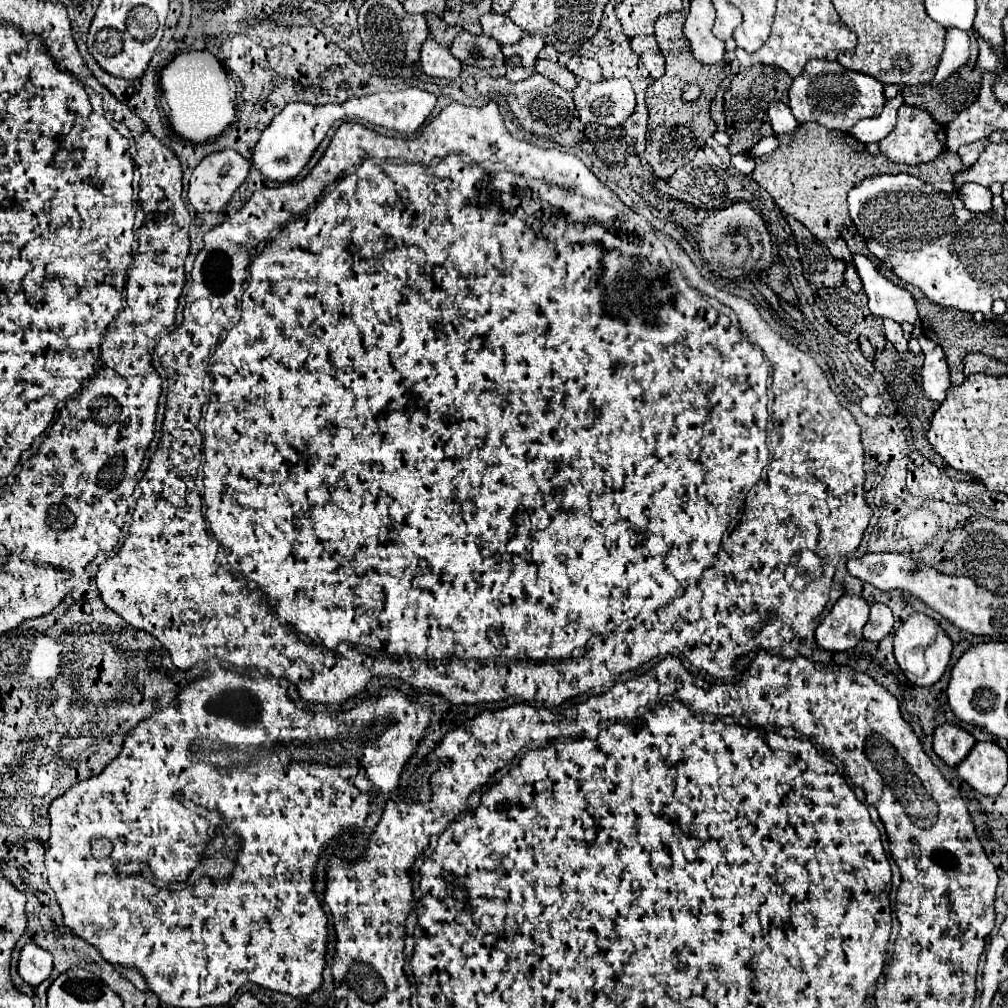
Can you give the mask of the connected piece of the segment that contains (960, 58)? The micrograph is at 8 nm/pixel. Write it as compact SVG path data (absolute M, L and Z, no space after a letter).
M947 29L945 51L937 69L933 83L941 83L953 71L957 71L969 59L969 31L963 29Z

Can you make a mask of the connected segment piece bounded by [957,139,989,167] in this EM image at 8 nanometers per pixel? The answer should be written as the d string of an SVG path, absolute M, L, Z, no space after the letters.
M981 139L981 141L975 141L975 143L969 143L969 145L963 145L957 153L959 153L959 157L961 157L961 161L963 161L963 165L965 167L971 167L971 165L975 165L975 161L977 161L977 157L983 153L983 149L987 147L987 139Z

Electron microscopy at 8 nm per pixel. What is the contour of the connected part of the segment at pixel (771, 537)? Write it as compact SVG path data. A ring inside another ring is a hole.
M453 101L453 103L449 103L449 105L447 105L447 107L445 107L445 109L443 109L443 111L441 111L441 113L439 113L439 115L437 115L437 117L435 117L435 119L433 119L433 121L431 121L431 123L429 123L429 125L427 125L427 127L425 127L425 131L423 131L423 133L421 133L421 135L419 135L419 137L415 137L415 139L403 139L403 137L385 137L385 135L379 135L379 133L373 133L373 129L367 129L367 127L365 127L365 125L361 125L361 123L353 123L353 121L345 121L345 123L341 123L341 125L339 125L339 127L337 127L337 131L335 131L335 135L333 135L333 139L331 139L331 143L329 143L329 147L327 147L327 149L325 149L325 155L323 155L323 157L321 157L321 159L319 159L319 163L317 163L317 165L315 165L315 167L313 167L313 169L311 169L311 173L309 173L309 175L307 175L307 177L305 177L305 179L301 179L301 183L287 183L287 185L283 185L283 187L265 187L265 189L261 189L261 191L255 191L255 193L253 193L253 195L251 195L251 197L249 197L249 201L245 201L245 205L243 205L243 207L241 207L241 209L239 209L239 211L237 211L237 215L235 215L235 217L229 217L229 219L227 219L227 221L223 221L223 223L221 223L221 225L217 225L217 227L215 227L215 229L211 229L211 231L209 231L209 233L207 233L207 235L205 235L205 245L203 245L203 249L201 249L201 251L199 251L199 255L197 255L197 259L195 259L195 265L193 265L193 271L191 271L191 277L193 277L193 285L191 285L191 291L189 291L189 293L187 293L187 297L185 297L185 311L183 311L183 323L181 323L181 325L179 325L179 327L177 327L177 329L175 329L175 331L171 331L171 333L169 333L169 335L165 335L165 337L161 337L161 341L159 341L159 345L157 345L157 347L155 347L155 353L157 353L157 355L159 355L159 359L161 359L161 367L163 367L163 375L165 375L165 377L167 377L167 379L169 379L169 383L167 383L167 391L166 391L166 406L165 406L165 413L164 413L164 421L163 421L163 437L161 437L161 441L159 441L159 447L157 447L157 451L155 451L155 455L153 455L153 457L151 457L151 463L149 463L149 467L147 467L147 471L145 471L145 475L143 475L143 479L141 479L141 481L139 481L139 487L141 487L141 497L139 497L139 499L137 499L137 507L135 507L135 511L133 511L133 523L131 523L131 527L129 527L129 535L127 535L127 539L125 539L125 543L123 543L123 547L121 547L121 549L119 549L119 553L117 553L117 555L115 555L115 557L113 557L113 559L107 559L107 561L105 561L105 563L101 563L101 565L99 565L99 573L97 573L97 589L99 589L99 593L101 593L101 597L103 597L103 601L105 601L105 605L107 605L107 607L109 607L109 609L113 609L113 611L115 611L115 613L117 613L117 615L121 615L121 617L123 617L123 619L125 619L125 621L127 621L127 623L129 623L129 625L133 625L133 627L135 627L135 629L141 629L141 631L147 631L147 633L151 633L151 635L153 635L153 637L157 637L157 639L159 639L159 641L161 641L161 643L163 643L163 647L165 647L165 649L167 649L167 651L169 651L169 653L171 653L171 661L173 661L173 663L175 663L175 667L179 667L179 669L181 669L181 671L185 671L185 672L184 672L184 673L185 673L185 675L187 675L187 674L186 674L186 671L187 671L187 669L191 669L191 667L197 667L197 666L199 666L199 667L206 667L206 668L209 668L209 671L208 671L208 672L205 672L205 673L204 673L204 674L202 674L202 675L201 675L201 676L199 676L199 677L205 677L205 675L209 675L209 673L211 673L211 671L213 671L213 669L215 669L215 665L219 665L219 667L223 667L223 669L225 669L225 671L235 671L235 673L239 673L239 675L245 675L245 677L249 677L249 679L253 679L253 678L252 678L252 677L251 677L251 676L249 676L249 675L248 675L248 674L247 674L247 673L245 673L245 672L244 672L244 669L247 669L247 671L251 671L251 673L253 673L253 675L263 675L263 677L269 677L269 675L273 675L273 677L285 677L285 679L287 679L287 681L291 681L291 683L293 683L293 685L295 685L295 687L297 687L297 695L299 695L299 699L301 699L301 701L305 701L305 703L307 703L307 705L319 705L319 703L323 703L323 705L339 705L339 707L341 707L341 705L343 705L343 703L347 703L347 701L349 701L349 699L351 699L351 697L355 697L355 695L359 695L359 693L363 693L363 691L365 691L365 689L367 689L367 685L369 685L369 681L371 681L371 679L373 679L373 677L397 677L397 679L401 679L401 681L405 681L405 683L409 683L409 685L411 685L411 687L413 687L413 689L417 689L417 691L423 691L423 689L427 689L427 691L433 691L433 693L437 693L437 695L441 695L441 697L443 697L443 699L445 699L445 701L449 701L449 703L453 703L453 705L461 705L461 703L482 703L482 702L493 702L493 701L499 701L499 700L504 700L504 699L507 699L507 697L513 697L513 695L519 695L519 698L521 698L521 699L522 699L522 701L524 701L524 702L527 702L527 703L529 703L529 704L532 704L532 705L537 705L537 706L539 706L539 707L545 707L545 709L553 709L553 707L557 707L557 705L561 705L561 703L563 703L563 701L567 701L567 699L571 699L571 697L575 697L575 695L583 695L583 693L591 693L591 694L595 694L595 695L600 695L600 694L601 694L601 693L603 693L603 692L604 692L604 691L605 691L605 688L606 688L606 689L607 689L607 687L609 687L609 686L610 686L610 685L611 685L611 683L613 683L613 679L615 679L615 675L621 675L621 673L625 673L625 671L631 671L631 669L637 669L637 667L639 667L639 665L641 665L641 663L645 663L645 661L651 661L651 659L657 659L657 657L665 657L665 655L675 655L675 657L677 657L677 658L679 658L679 659L680 659L680 660L681 660L681 661L682 661L682 663L683 663L683 665L684 665L684 666L685 666L685 667L686 667L686 669L687 669L687 670L688 670L688 671L690 671L690 672L691 672L691 673L692 673L692 674L693 674L693 675L695 675L695 676L696 676L696 677L700 677L700 678L701 678L701 679L704 679L704 680L705 680L705 681L707 681L707 682L709 682L709 683L711 683L711 677L713 677L713 679L716 679L716 680L717 680L717 681L726 681L726 682L731 682L731 683L732 683L732 684L735 684L735 683L737 683L737 682L738 682L738 681L739 681L739 679L741 679L741 673L743 673L743 671L745 671L745 669L747 669L747 667L748 667L748 666L746 666L746 665L747 665L747 664L748 664L748 663L749 663L749 662L747 662L747 659L748 659L748 658L749 658L749 655L751 655L751 653L757 653L757 651L761 651L761 649L763 649L763 650L772 650L772 649L775 649L775 648L780 648L780 647L785 647L785 645L789 645L789 643L791 643L791 641L792 641L792 640L793 640L793 639L794 639L794 638L799 638L799 637L807 637L807 635L809 635L809 633L811 633L811 635L813 635L813 639L814 639L814 638L815 638L815 637L814 637L814 632L815 632L815 628L816 628L816 627L815 627L815 626L813 626L813 625L812 625L812 624L813 624L813 619L815 619L815 617L817 617L817 615L819 615L819 613L821 613L821 611L824 611L824 609L825 609L825 606L826 606L826 605L827 605L827 601L829 601L829 589L831 589L831 579L833 579L833 573L829 573L829 569L835 569L835 563L837 563L837 559L839 559L839 557L841 557L841 555L847 555L847 553L853 553L853 551L855 551L855 549L857 549L857 547L859 547L859 543L861 543L861 537L863 537L863 531L865 531L865 527L867 527L867 523L869 523L869 519L871 519L871 515L873 515L873 511L871 511L871 507L869 507L869 505L867 505L867 503L865 503L865 499L863 499L863 481L865 481L865 473L863 473L863 445L861 445L861 431L859 431L859 425L857 425L857 423L855 423L855 419L853 419L853 415L851 415L851 413L849 413L849 411L847 411L847 409L843 409L843 407L841 407L841 403L839 403L839 399L837 399L837 395L835 395L835 393L833 393L833 391L831 391L831 389L829 389L829 383L827 383L827 377L825 377L825 373L823 373L823 371L821 371L821 367L819 367L819 365L817 365L817 363L815 363L815 359L813 359L813 357L809 357L809 355L807 355L807 353L803 353L803 351L799 351L799 349L797 349L797 347L793 347L793 345L791 345L791 343L787 343L787 341L785 341L785 339L783 339L783 337L781 337L781 335L777 335L777 333L773 333L773 331L771 331L771 327L769 327L769 325L767 325L767 323L765 323L765 321L763 321L763 317L761 317L761 315L759 315L759 311L757 311L757 309L755 309L755 307L753 307L753 305L751 305L751 303L749 303L749 301L747 301L747 299L743 299L743 297L735 297L735 295L732 295L732 294L731 294L731 293L727 293L727 292L726 292L726 291L723 291L723 290L721 290L721 289L719 289L719 288L717 288L717 287L716 287L716 286L715 286L715 285L713 285L713 283L712 283L712 282L711 282L711 281L709 281L709 280L707 280L707 279L705 279L705 278L704 278L704 277L703 277L703 275L701 275L701 273L700 273L700 270L699 270L699 269L697 269L697 267L696 267L696 265L695 265L695 264L694 264L694 263L693 263L693 261L691 261L691 259L690 259L690 258L689 258L689 257L688 257L688 255L687 255L687 254L686 254L686 253L683 253L683 249L681 249L681 247L679 247L679 245L677 245L677 243L675 243L675 239L673 239L673 238L672 238L672 237L671 237L671 236L670 236L670 235L667 235L667 233L663 233L663 231L660 231L660 230L657 230L657 229L655 229L655 228L654 228L654 227L653 227L653 226L652 226L652 225L651 225L651 223L649 223L649 221L647 221L647 219L645 219L645 217L643 217L643 215L641 215L641 214L638 214L638 213L637 213L637 212L635 212L635 211L634 211L634 210L633 210L633 209L631 209L631 207L629 207L629 205L625 205L625 203L623 203L623 201L621 201L621 199L619 199L619 195L617 195L617 193L615 193L615 191L611 191L611 189L609 189L609 187L605 187L605 185L603 185L603 183L601 183L601 181L599 181L599 179L597 179L597 177L595 177L595 175L593 175L593 173L591 173L591 171L589 171L589 169L587 169L587 167L585 167L585 163L583 163L583 161L581 161L581 159L579 159L579 157L575 157L575 155L571 155L571 153L561 153L561 151L557 151L557 149L541 149L541 147L535 147L535 145L529 145L529 143L525 143L525 141L519 141L519 139L513 139L513 137L511 137L511 133L509 133L509 131L507 131L507 129L505 129L505 125L503 125L503 119L501 119L501 113L499 113L499 109L497 109L497 103L493 103L493 101L491 101L491 103L487 103L487 105L485 105L485 107L467 107L467 105L461 105L461 103L457 103L457 101ZM204 416L205 416L205 431L203 431L203 435L202 435L202 433L201 433L201 430L200 430L200 429L199 429L199 428L198 428L198 425L199 425L199 423L200 423L200 421L201 421L201 420L202 420L202 419L203 419L203 418L204 418ZM202 459L203 459L203 461L205 461L205 463L203 463L203 473L205 473L205 479L203 479L203 483L204 483L204 487L205 487L205 491L204 491L204 495L203 495L203 498L202 498L202 495L201 495L201 493L200 493L200 491L197 491L197 487L195 487L195 481L193 481L193 479L195 479L195 469L197 469L197 465L199 465L199 461L201 461L201 460L202 460ZM208 523L209 523L209 529L211 529L211 533L213 533L213 535L215 535L215 537L217 537L217 541L219 541L219 543L217 543L217 541L213 541L213 539L211 539L211 537L209 537L209 531L208 531ZM803 549L811 549L811 551L813 551L813 553L815 553L815 555L819 555L819 557L821 557L821 559L823 559L823 561L821 561L821 569L823 569L823 575L821 575L821 577L819 577L819 579L813 579L813 581L811 581L811 583L809 583L809 585L807 585L807 587L805 587L805 589L803 589L803 591L795 591L795 589L791 589L791 587L789 587L789 585L787 585L787 583L785 583L785 577L783 577L783 573L785 573L785 569L787 569L787 567L789 567L789 559L791 559L791 557L793 557L793 553L799 553L799 551L803 551ZM343 641L349 641L349 643L353 643L353 647L351 647L351 645L349 645L349 647L347 647L347 645L339 645L339 643L343 643Z

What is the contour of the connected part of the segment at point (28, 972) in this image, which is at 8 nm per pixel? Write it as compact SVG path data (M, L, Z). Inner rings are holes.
M27 943L21 949L21 957L19 957L19 975L25 983L37 987L43 979L47 979L51 975L53 969L53 957L49 951L45 951L43 947L35 945L35 943Z

